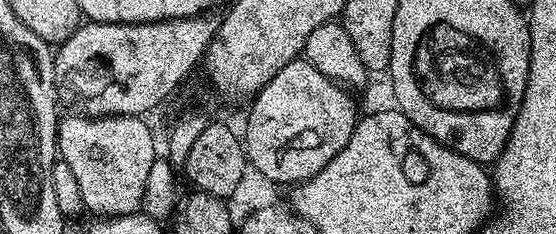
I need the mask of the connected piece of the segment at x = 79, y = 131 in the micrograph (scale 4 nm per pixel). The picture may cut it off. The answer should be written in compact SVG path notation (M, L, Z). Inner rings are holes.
M89 114L70 115L59 118L58 120L58 155L60 159L66 162L72 169L73 176L76 177L76 182L80 187L80 197L82 198L83 208L88 212L91 211L91 216L94 217L109 217L111 215L133 215L142 207L142 198L144 197L144 185L148 185L148 169L152 169L156 158L154 152L154 135L150 132L150 127L146 124L145 118L136 115L99 115L91 117Z

